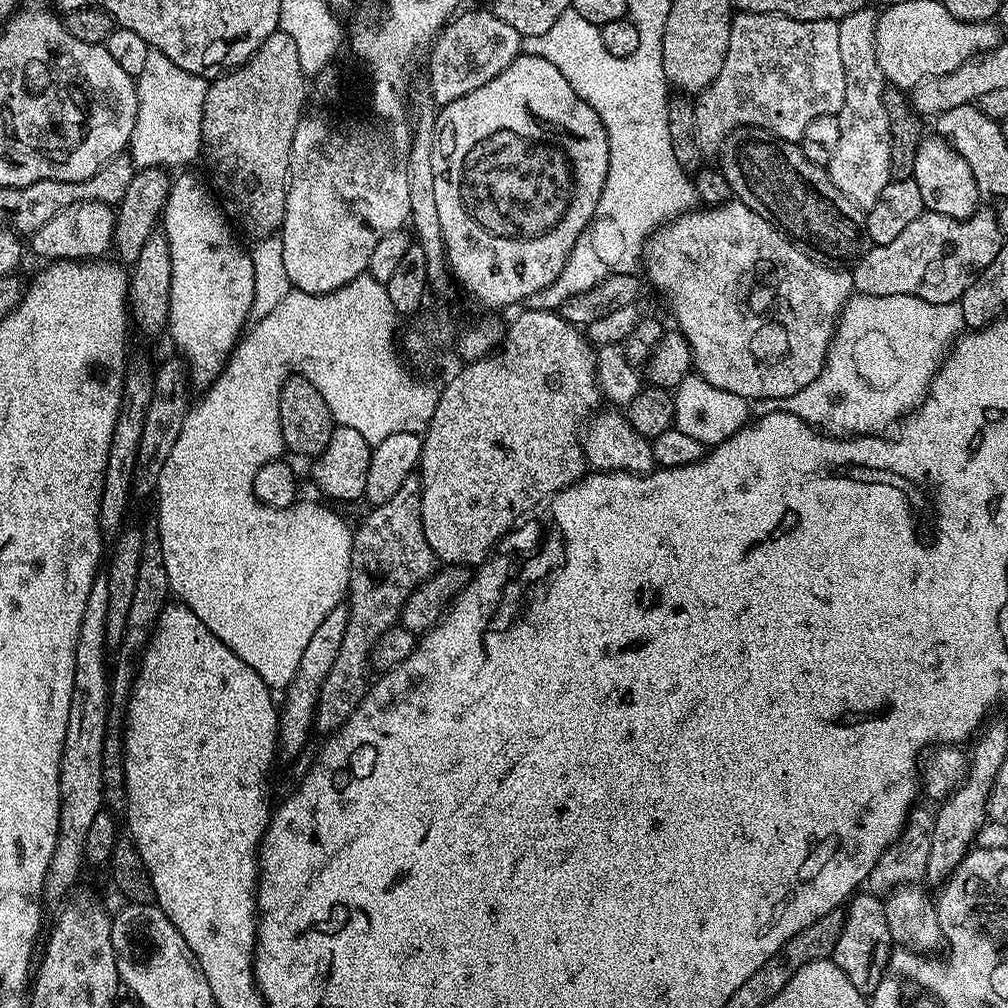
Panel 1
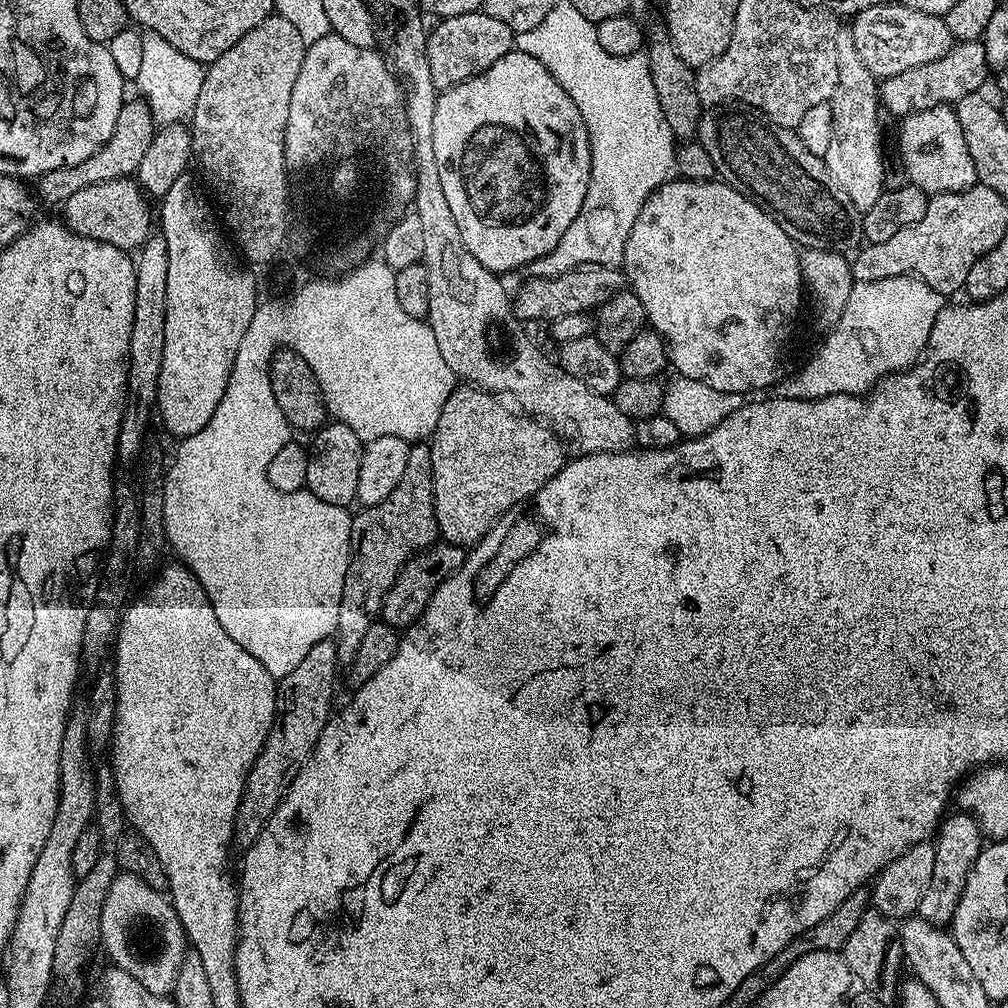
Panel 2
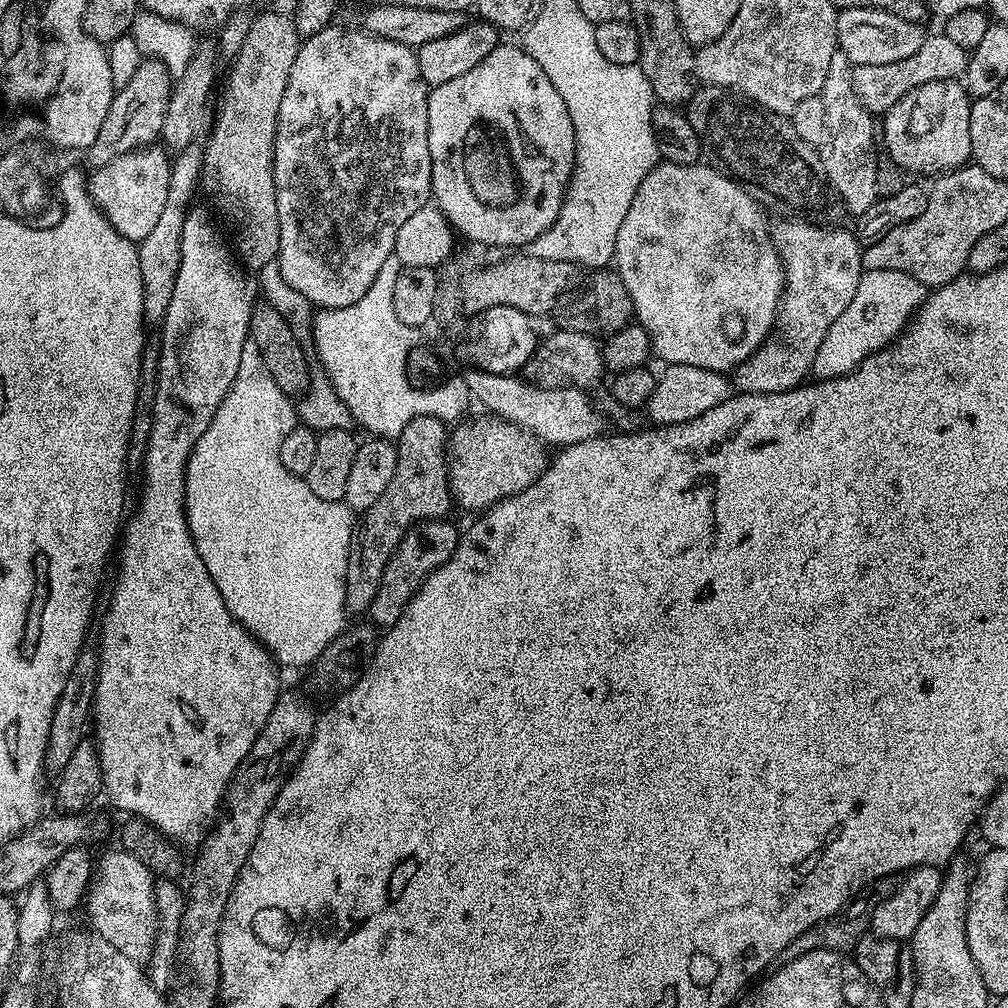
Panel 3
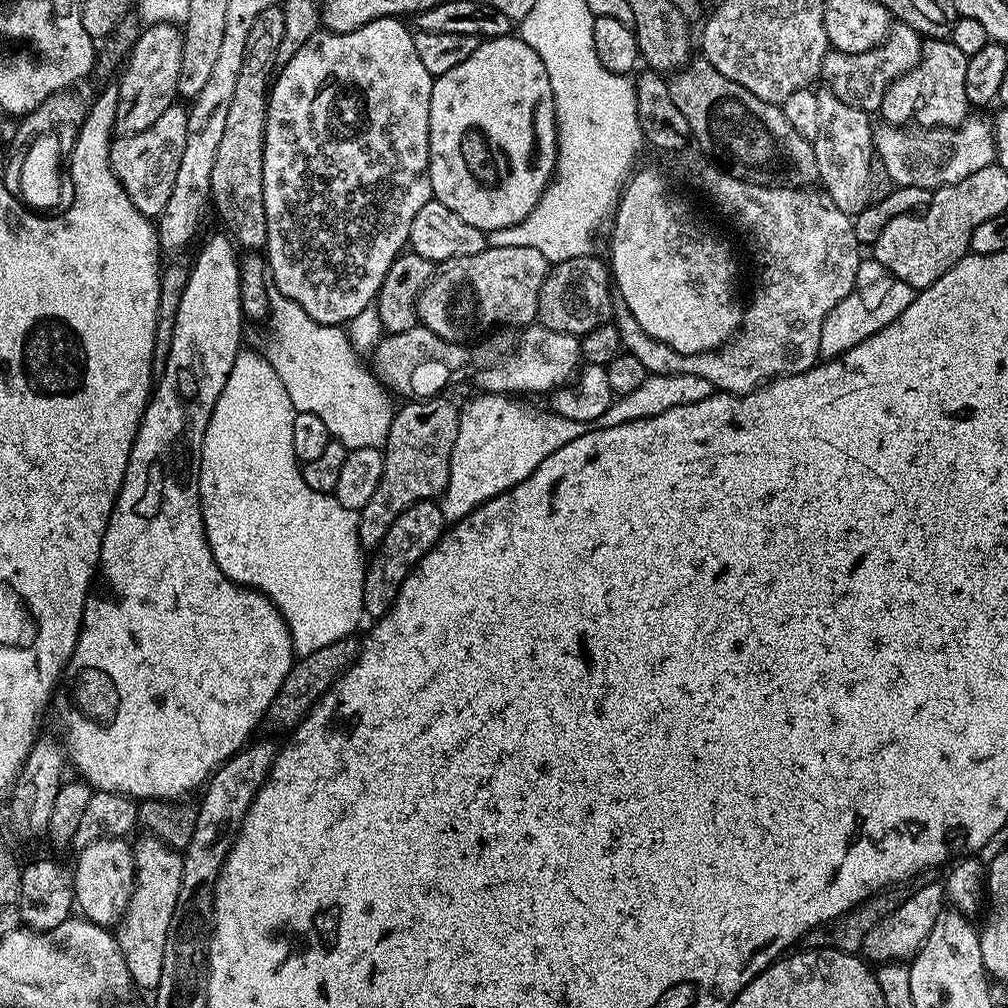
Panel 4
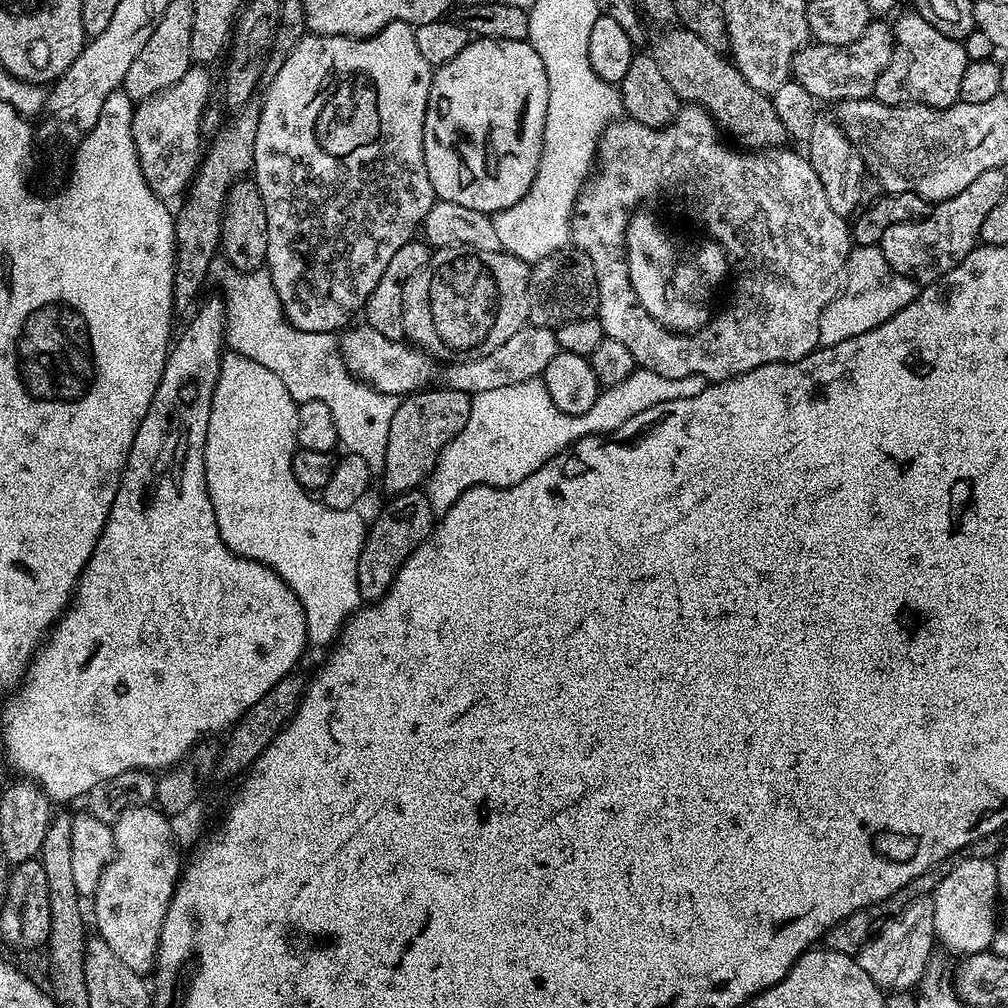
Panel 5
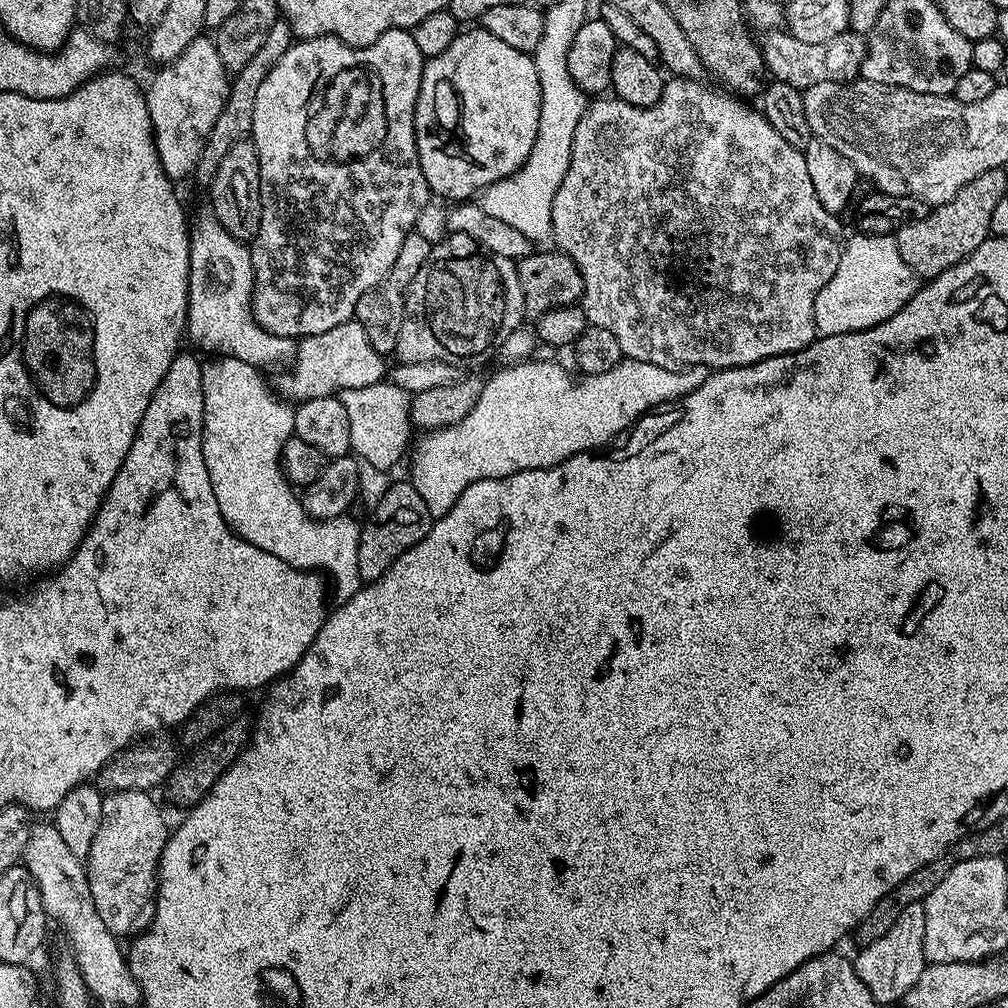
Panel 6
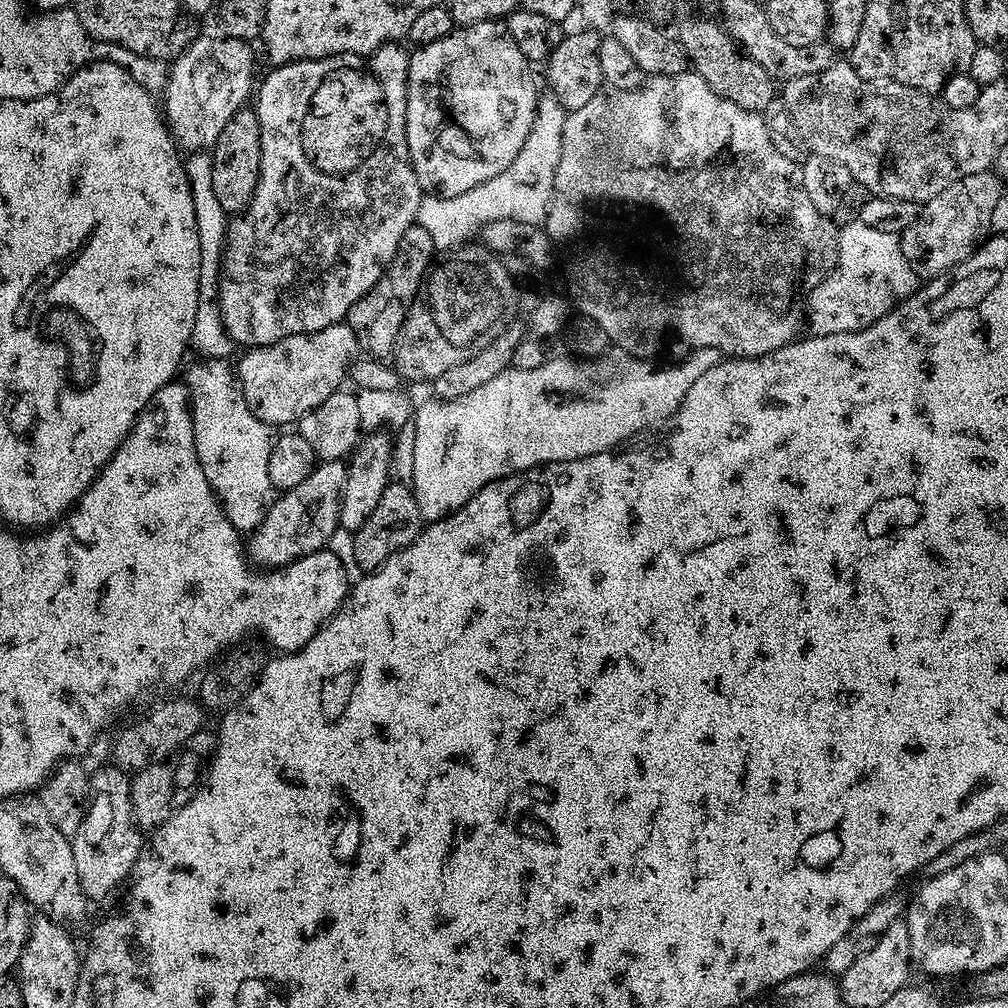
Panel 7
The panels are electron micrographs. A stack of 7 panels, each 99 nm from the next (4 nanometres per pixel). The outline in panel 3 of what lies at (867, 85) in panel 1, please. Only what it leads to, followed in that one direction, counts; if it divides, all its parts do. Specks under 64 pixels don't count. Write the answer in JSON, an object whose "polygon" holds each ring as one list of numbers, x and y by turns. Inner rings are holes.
{"polygon":[[838,50,834,58,830,58,830,70,826,70,826,82,822,82,819,98,826,110,826,142,819,145,820,160,839,203,843,207,845,204,853,212,853,217,858,218,870,210,878,199,874,186,878,136,872,133,873,113,864,108,856,96,852,85,852,68,844,52]]}

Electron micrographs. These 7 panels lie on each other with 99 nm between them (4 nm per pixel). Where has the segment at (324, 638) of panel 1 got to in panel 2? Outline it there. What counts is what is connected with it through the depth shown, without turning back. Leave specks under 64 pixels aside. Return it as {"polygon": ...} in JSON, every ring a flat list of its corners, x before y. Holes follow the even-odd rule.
{"polygon":[[329,638,318,642,302,658,302,662,290,674,279,677,276,686,276,717,268,731,266,742,248,772,246,786,242,790,240,805,236,811,237,845,246,850,262,834,266,822,278,810,286,790,298,778,302,766,312,756,314,746,326,726,329,716,333,715,332,687,336,684,336,658,335,639]]}

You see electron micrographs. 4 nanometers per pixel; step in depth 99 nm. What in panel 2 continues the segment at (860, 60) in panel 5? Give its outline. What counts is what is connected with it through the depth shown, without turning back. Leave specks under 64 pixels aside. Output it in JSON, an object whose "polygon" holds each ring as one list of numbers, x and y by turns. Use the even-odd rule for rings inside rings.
{"polygon":[[980,40,956,42,949,52,934,62,914,66,902,74,883,77,878,84,878,100,887,115,889,112,895,118,903,118,918,110,930,110,934,106,956,105,962,98,966,98,966,94,981,91,988,75,990,69,983,43]]}

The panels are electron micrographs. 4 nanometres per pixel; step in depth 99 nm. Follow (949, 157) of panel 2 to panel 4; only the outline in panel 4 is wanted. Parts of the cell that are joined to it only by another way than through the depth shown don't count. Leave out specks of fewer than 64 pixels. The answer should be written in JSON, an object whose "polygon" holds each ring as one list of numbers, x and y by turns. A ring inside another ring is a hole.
{"polygon":[[925,39,920,61,886,90,879,110,883,123,897,126,913,124,921,128,954,128,963,124,970,116,966,98,968,57,952,44,951,39]]}

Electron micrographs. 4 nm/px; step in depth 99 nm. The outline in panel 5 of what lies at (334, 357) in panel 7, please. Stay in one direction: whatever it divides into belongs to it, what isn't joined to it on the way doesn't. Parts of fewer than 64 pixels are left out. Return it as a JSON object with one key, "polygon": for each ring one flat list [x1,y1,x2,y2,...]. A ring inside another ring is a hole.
{"polygon":[[366,322,361,323,361,328,356,327,349,327,339,337,339,342,340,357,344,359,344,365,348,367,348,371,357,379,382,394,399,398,419,392,429,383,428,376,435,374,437,365,430,362,427,352,420,351,419,348,404,340,382,338,382,334,378,334,378,330,374,330]]}

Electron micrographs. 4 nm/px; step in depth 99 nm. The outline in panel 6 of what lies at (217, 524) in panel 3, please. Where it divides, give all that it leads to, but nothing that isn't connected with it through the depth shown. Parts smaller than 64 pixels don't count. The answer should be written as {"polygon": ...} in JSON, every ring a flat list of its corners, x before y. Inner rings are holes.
{"polygon":[[229,356,213,357,208,364,207,362,202,366,202,394,204,395,204,425,202,426,202,458,206,462,206,474,210,474,210,486,214,486,214,498,218,498,218,510,222,510,222,518,232,527,232,531,236,535,242,537,246,542,250,542,254,546,258,546,258,550,266,550,266,554,274,554,274,558,282,558,282,562,286,562,295,568,302,568,305,570,315,570,317,573,323,574,336,587,337,601,343,602,353,596,354,593,362,587,362,581,358,574,358,542,360,541,359,523,355,524,351,520,351,515,345,514,343,516,335,516,329,520,313,520,309,516,305,508,301,512,280,512,280,484,286,483,288,480,284,475,284,471,280,468,280,457,272,456,272,452,268,452,268,448,256,448,256,452,252,452,252,448,248,448,248,444,285,444,288,439,285,438,284,432,296,431,296,413,293,405,287,403,284,408,272,408,272,399,270,396,273,389,264,381,264,372,261,369,254,367,248,362,243,362,242,359,234,359]]}

